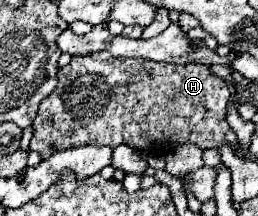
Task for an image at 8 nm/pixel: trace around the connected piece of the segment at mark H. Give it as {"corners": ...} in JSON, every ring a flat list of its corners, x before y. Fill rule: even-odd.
{"corners":[[103,51,103,53,95,53,95,55,75,55,69,65,65,65,57,71,57,79,59,79,57,87,53,89,53,93,49,97,45,97,41,101,39,113,33,121,35,133,31,139,31,151,37,151,43,159,47,159,47,155,53,155,55,151,65,151,65,149,81,147,81,145,95,145,95,147,107,145,111,149,115,149,117,145,129,145,131,149,139,149,139,151,159,151,157,155,167,155,169,151,173,151,177,145,183,145,183,143,193,143,203,151,205,149,219,149,221,145,229,145,233,151,239,147,239,139,235,139,235,133,231,131,231,127,225,121,227,101,229,101,231,93,229,93,225,81,221,77,213,75,209,71,209,67,205,67,205,65,197,65,197,63,175,65,175,63,157,63,157,61,149,61,149,59,119,59,119,57,107,55,107,51]]}

